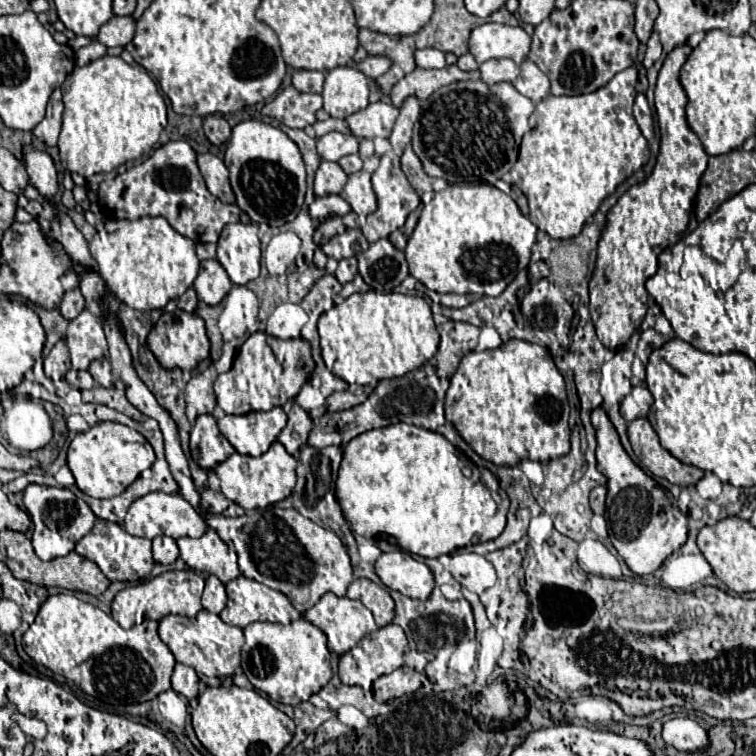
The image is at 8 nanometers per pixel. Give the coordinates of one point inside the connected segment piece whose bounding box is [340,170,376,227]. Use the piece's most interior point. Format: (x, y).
(358, 192)

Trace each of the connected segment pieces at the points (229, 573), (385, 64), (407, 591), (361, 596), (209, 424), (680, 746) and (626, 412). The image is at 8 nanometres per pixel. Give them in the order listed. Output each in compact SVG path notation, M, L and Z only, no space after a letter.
M208 528L202 538L180 538L178 548L180 558L196 572L214 574L224 584L240 576L236 554L218 538L212 528Z
M368 56L362 64L352 64L352 66L360 68L368 78L380 78L390 70L392 60L388 56Z
M386 552L376 560L378 578L390 588L412 600L426 600L434 588L434 576L424 562L414 560L408 552Z
M356 578L348 588L348 598L362 600L362 604L374 614L378 626L386 626L394 618L394 600L386 588L374 584L368 578Z
M200 414L190 432L190 454L194 462L210 470L234 452L234 446L220 434L212 414Z
M686 716L664 722L662 738L682 752L694 752L708 744L708 734L704 732L704 728Z
M634 386L632 392L622 400L620 404L620 414L624 416L624 420L636 420L648 414L650 406L652 406L654 398L650 394L650 390L646 386Z

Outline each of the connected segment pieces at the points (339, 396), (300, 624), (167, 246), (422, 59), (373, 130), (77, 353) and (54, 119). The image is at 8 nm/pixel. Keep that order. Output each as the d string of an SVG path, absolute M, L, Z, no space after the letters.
M370 384L370 386L366 386L360 394L354 394L354 392L348 392L348 390L344 390L344 392L334 392L328 400L326 400L326 404L328 404L328 410L342 410L342 408L352 408L352 406L358 406L358 404L362 404L366 398L368 398L368 394L372 394L374 392L374 384Z
M304 618L292 624L272 624L272 622L252 622L244 628L246 642L242 646L242 668L252 686L268 698L298 706L312 694L320 692L332 678L330 650L326 646L326 634Z
M140 218L140 220L108 220L92 238L90 254L98 264L98 272L104 278L108 290L126 306L136 310L156 310L164 308L170 300L182 296L198 276L200 260L196 256L196 242L178 234L166 218Z
M436 48L416 50L414 60L416 60L416 66L420 66L420 68L442 68L442 66L446 66L444 52L440 52Z
M390 102L368 104L368 108L346 118L350 130L358 138L388 138L392 134L394 122L398 118L398 108Z
M86 308L74 320L70 320L66 344L70 348L74 370L86 370L92 360L104 358L108 352L106 334L102 330L102 324Z
M56 88L56 90L52 92L52 96L50 96L50 102L48 102L44 120L32 130L32 134L34 134L38 140L44 140L46 146L54 146L56 140L58 140L60 126L62 126L62 110L64 110L62 90Z

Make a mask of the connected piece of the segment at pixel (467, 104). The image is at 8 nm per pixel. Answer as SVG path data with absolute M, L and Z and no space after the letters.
M482 80L454 82L438 88L430 98L422 102L420 120L414 126L412 146L418 154L426 174L434 178L444 178L448 184L496 184L518 160L520 138L530 130L530 116L534 112L534 104L530 98L522 96L512 84L484 84Z

